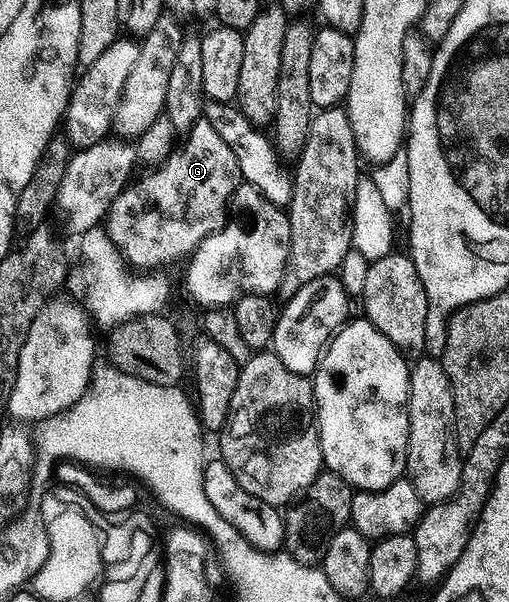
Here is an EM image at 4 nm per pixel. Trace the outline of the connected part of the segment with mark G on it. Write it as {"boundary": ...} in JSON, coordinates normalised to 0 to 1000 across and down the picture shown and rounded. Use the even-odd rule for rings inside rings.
{"boundary":[[[387,203],[373,211],[361,229],[354,239],[342,241],[322,269],[295,281],[301,282],[295,289],[255,301],[253,307],[234,319],[234,326],[226,326],[202,370],[224,414],[255,444],[271,442],[277,447],[271,450],[308,452],[324,445],[316,442],[332,442],[354,429],[369,430],[393,402],[442,377],[442,354],[450,342],[454,344],[458,321],[477,301],[470,286],[470,266],[462,266],[462,252],[454,252],[454,244],[434,231],[430,219],[422,219],[411,203]],[[324,355],[332,362],[356,355],[363,375],[324,375]]]}

